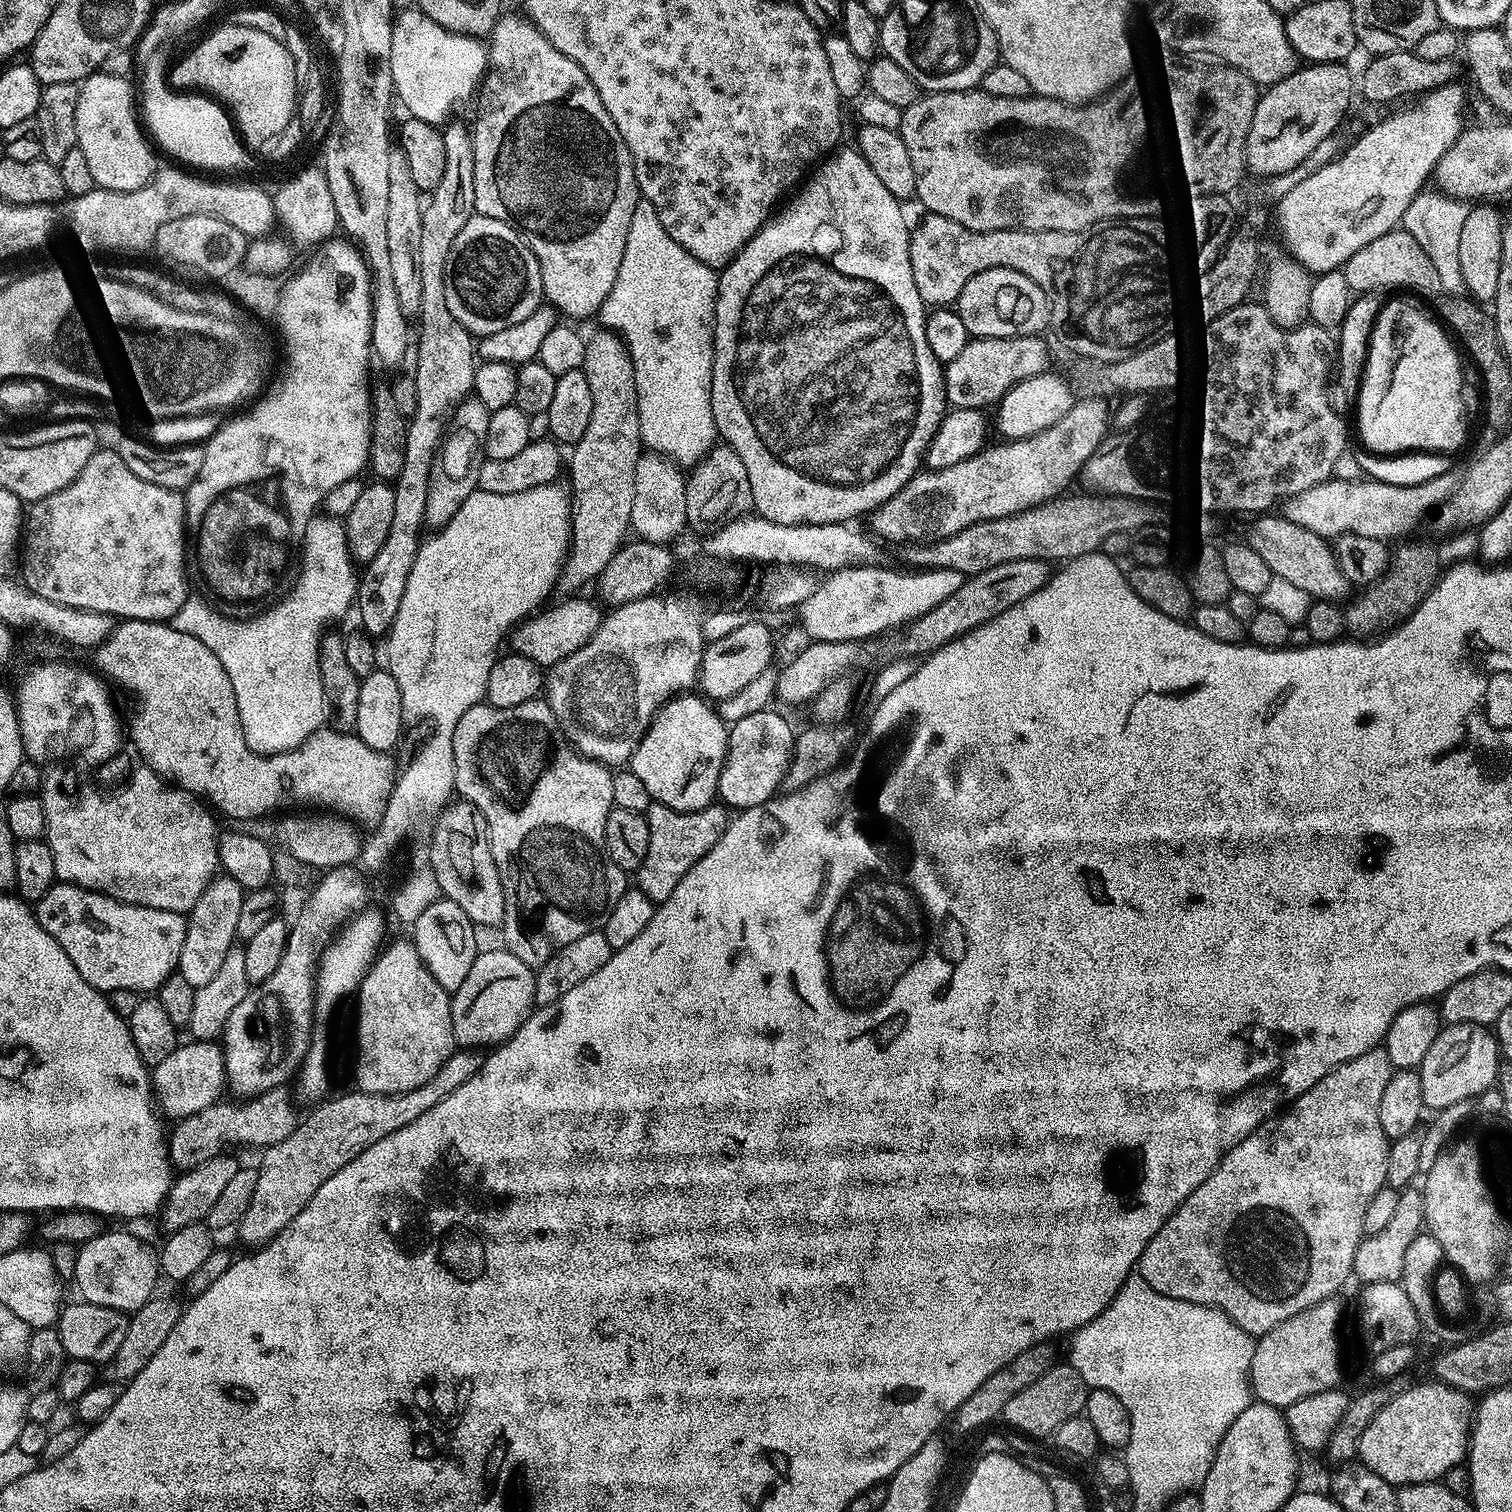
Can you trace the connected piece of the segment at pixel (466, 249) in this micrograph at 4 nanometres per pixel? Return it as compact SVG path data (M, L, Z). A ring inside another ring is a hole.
M473 214L470 222L458 230L458 238L454 238L454 246L450 246L450 254L446 258L446 303L450 305L450 314L454 314L454 318L458 318L458 322L462 322L473 337L510 330L510 326L526 322L526 318L530 318L530 314L545 303L538 258L509 224L498 222L498 218Z

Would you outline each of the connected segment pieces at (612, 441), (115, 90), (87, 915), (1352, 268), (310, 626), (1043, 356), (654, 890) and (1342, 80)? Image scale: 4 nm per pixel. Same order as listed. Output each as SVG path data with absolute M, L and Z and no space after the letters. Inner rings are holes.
M599 330L584 341L585 356L583 372L587 385L590 386L593 405L590 420L582 438L571 445L572 461L567 461L566 476L572 479L570 487L570 535L568 538L568 555L564 563L559 565L556 573L554 596L557 601L567 600L584 590L588 583L595 581L606 570L606 562L614 558L614 554L625 543L630 532L631 507L634 499L635 466L642 453L640 439L640 406L636 399L636 383L632 360L623 341L606 330Z
M95 71L79 85L77 94L77 142L94 173L96 187L106 190L138 190L152 181L158 171L153 145L138 119L138 100L132 97L132 80L129 77L112 77L102 71Z
M57 882L40 900L35 901L36 920L70 954L70 962L90 982L90 986L107 994L114 990L134 990L141 994L152 994L160 989L162 982L179 969L182 942L186 938L186 920L179 912L154 910L137 904L127 904L100 892L87 892L77 884Z
M1393 230L1374 238L1362 250L1358 250L1342 266L1347 282L1353 293L1376 292L1384 288L1409 288L1417 297L1435 298L1444 292L1441 275L1434 266L1426 250L1415 241L1415 238L1403 230Z
M317 514L306 522L306 534L302 541L302 563L299 565L300 577L297 578L292 593L281 604L273 603L273 608L265 616L256 616L253 620L233 618L231 615L219 616L218 613L212 612L211 603L203 604L196 594L189 595L188 600L182 602L178 614L172 616L170 623L174 630L182 630L198 638L198 642L210 646L210 650L218 654L218 662L226 666L226 674L230 674L230 686L234 686L240 729L246 738L246 746L257 749L262 756L273 756L277 750L297 748L299 744L306 742L306 738L325 727L324 691L318 670L320 644L329 631L328 624L342 619L353 607L358 572L357 569L352 569L352 564L354 565L354 557L348 550L348 535L344 532L343 519Z
M1039 335L1007 336L1006 338L969 339L958 358L949 362L942 372L942 392L952 408L983 409L984 404L993 405L1000 397L1031 376L1041 375L1045 371L1044 362L1048 358L1049 345ZM964 392L964 396L960 396Z
M654 802L646 815L650 826L650 850L646 850L642 866L634 873L634 884L642 890L642 894L646 894L646 898L659 906L670 898L670 894L674 894L678 882L686 878L690 866L701 860L716 845L718 838L722 838L730 812L727 807L716 802L697 812L679 812Z
M1312 62L1297 67L1294 74L1271 85L1261 95L1248 143L1255 149L1254 164L1265 172L1265 177L1294 170L1308 154L1313 153L1322 138L1329 137L1345 123L1344 115L1352 108L1352 91L1355 93L1358 88L1357 77L1352 77L1348 66L1344 62Z

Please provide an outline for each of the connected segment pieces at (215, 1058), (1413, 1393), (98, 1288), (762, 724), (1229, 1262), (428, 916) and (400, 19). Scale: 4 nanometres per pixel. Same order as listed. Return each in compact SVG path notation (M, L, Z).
M195 1040L190 1044L181 1043L170 1054L151 1069L152 1087L159 1103L175 1118L193 1116L198 1110L206 1110L206 1106L217 1103L226 1092L229 1083L228 1063L224 1058L224 1049L212 1040Z
M1431 1382L1432 1384L1418 1384L1414 1388L1408 1388L1405 1392L1400 1392L1395 1397L1389 1399L1386 1406L1382 1406L1382 1410L1378 1410L1378 1414L1374 1418L1374 1422L1370 1422L1370 1426L1366 1426L1366 1430L1360 1439L1360 1450L1358 1453L1359 1463L1365 1464L1370 1470L1374 1470L1374 1474L1378 1474L1378 1478L1386 1478L1386 1482L1390 1482L1393 1486L1403 1486L1405 1484L1430 1484L1439 1481L1445 1474L1446 1470L1450 1470L1455 1464L1464 1464L1468 1455L1468 1442L1470 1439L1470 1429L1474 1419L1474 1408L1470 1403L1469 1397L1465 1393L1457 1391L1456 1388L1447 1388L1445 1384L1439 1382Z
M105 1230L93 1240L79 1245L74 1284L75 1287L80 1287L80 1292L84 1295L81 1297L89 1304L131 1314L152 1299L157 1291L156 1279L161 1279L161 1276L157 1249L143 1244L138 1237L131 1236L128 1232Z
M772 711L750 714L728 728L728 749L716 791L729 809L762 806L762 802L773 799L781 791L788 763L792 760L794 728L788 725L786 717Z
M1383 1046L1371 1048L1366 1054L1330 1070L1322 1082L1310 1086L1306 1094L1287 1105L1286 1110L1263 1120L1238 1146L1231 1148L1222 1158L1219 1166L1166 1218L1162 1230L1150 1238L1146 1250L1142 1250L1138 1265L1138 1275L1144 1279L1158 1294L1166 1298L1178 1298L1182 1302L1205 1304L1211 1308L1220 1308L1231 1318L1243 1332L1248 1332L1252 1337L1259 1338L1274 1330L1286 1318L1294 1318L1294 1314L1302 1314L1307 1308L1323 1300L1331 1300L1337 1295L1336 1291L1348 1280L1348 1275L1353 1275L1356 1267L1356 1255L1360 1243L1366 1233L1366 1208L1372 1204L1372 1199L1378 1190L1387 1185L1387 1158L1390 1141L1388 1135L1382 1130L1382 1122L1378 1118L1378 1110L1382 1106L1382 1094L1385 1093L1387 1083L1390 1082L1394 1069L1390 1058Z
M438 899L430 906L426 906L422 914L418 914L410 932L412 943L416 945L418 954L430 970L430 974L434 974L438 986L442 986L450 994L456 992L458 986L462 986L466 974L470 974L470 966L474 966L478 955L478 928L466 914L466 910L462 910L462 906L458 906L453 900Z
M405 8L392 21L390 42L392 87L409 117L444 126L463 100L477 95L488 70L488 49L483 39L463 36L438 26L419 8Z

